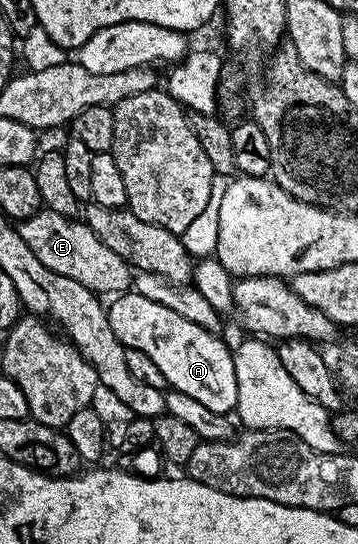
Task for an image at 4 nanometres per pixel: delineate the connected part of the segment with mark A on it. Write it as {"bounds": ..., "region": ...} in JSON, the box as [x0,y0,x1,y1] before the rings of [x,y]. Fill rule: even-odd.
{"bounds":[108,291,237,415],"region":[[[133,291],[115,296],[111,301],[114,302],[108,305],[108,316],[116,339],[127,349],[144,351],[160,367],[160,375],[164,375],[171,390],[198,399],[211,411],[230,415],[237,410],[234,355],[231,346],[226,346],[218,333],[188,323],[184,315],[176,315],[176,311]]]}

